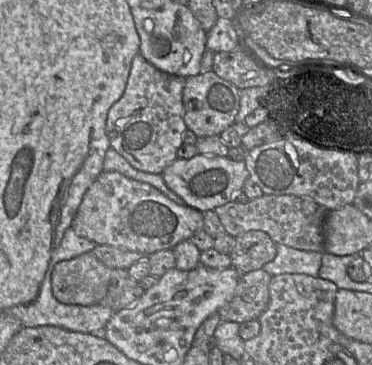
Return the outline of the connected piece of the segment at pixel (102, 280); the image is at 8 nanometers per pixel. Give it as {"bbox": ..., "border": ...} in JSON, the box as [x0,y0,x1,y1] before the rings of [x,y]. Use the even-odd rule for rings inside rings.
{"bbox":[51,252,113,306],"border":[[[92,252],[79,255],[73,259],[60,261],[51,272],[51,289],[53,296],[60,303],[67,305],[94,306],[108,293],[113,268],[105,266]]]}

